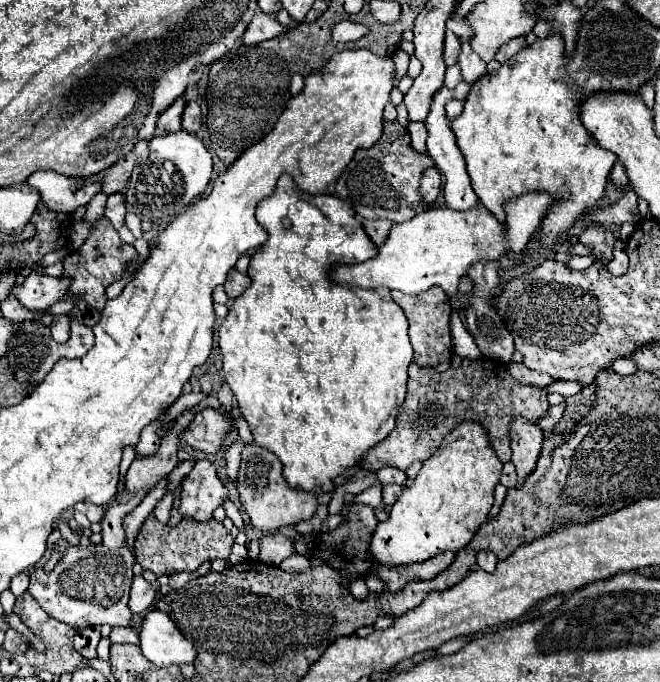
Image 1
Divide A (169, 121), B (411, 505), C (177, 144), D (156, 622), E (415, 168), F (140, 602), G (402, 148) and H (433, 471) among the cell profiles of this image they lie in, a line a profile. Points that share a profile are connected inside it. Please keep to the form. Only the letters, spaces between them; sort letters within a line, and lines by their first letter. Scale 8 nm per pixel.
A
B H
C
D
E G
F

